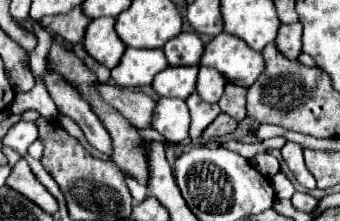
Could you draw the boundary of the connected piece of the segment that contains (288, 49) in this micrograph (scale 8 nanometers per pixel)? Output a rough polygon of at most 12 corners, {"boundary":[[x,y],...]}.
{"boundary":[[283,23],[275,45],[285,57],[301,53],[299,23]]}

